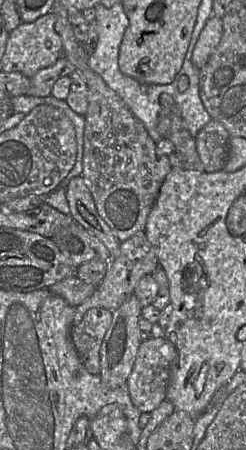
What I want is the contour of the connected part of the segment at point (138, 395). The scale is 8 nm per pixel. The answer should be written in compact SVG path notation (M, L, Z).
M166 337L142 341L127 380L131 401L141 413L151 413L166 399L173 354Z

